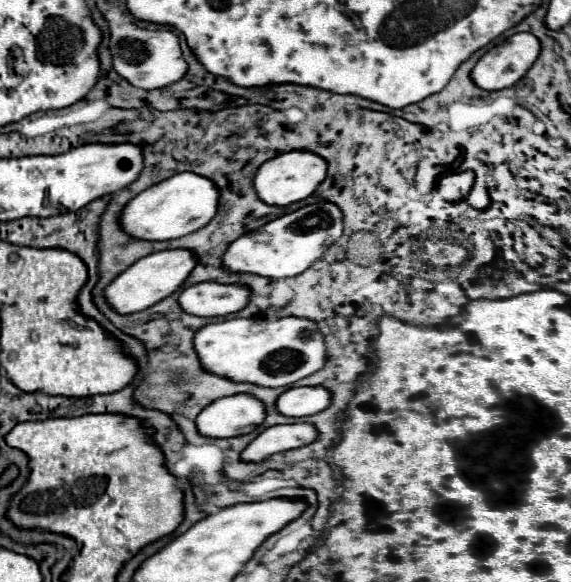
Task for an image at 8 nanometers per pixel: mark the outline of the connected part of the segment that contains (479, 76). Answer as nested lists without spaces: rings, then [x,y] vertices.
[[[515,33],[489,49],[475,65],[471,77],[487,91],[517,85],[541,55],[541,43],[531,33]]]

